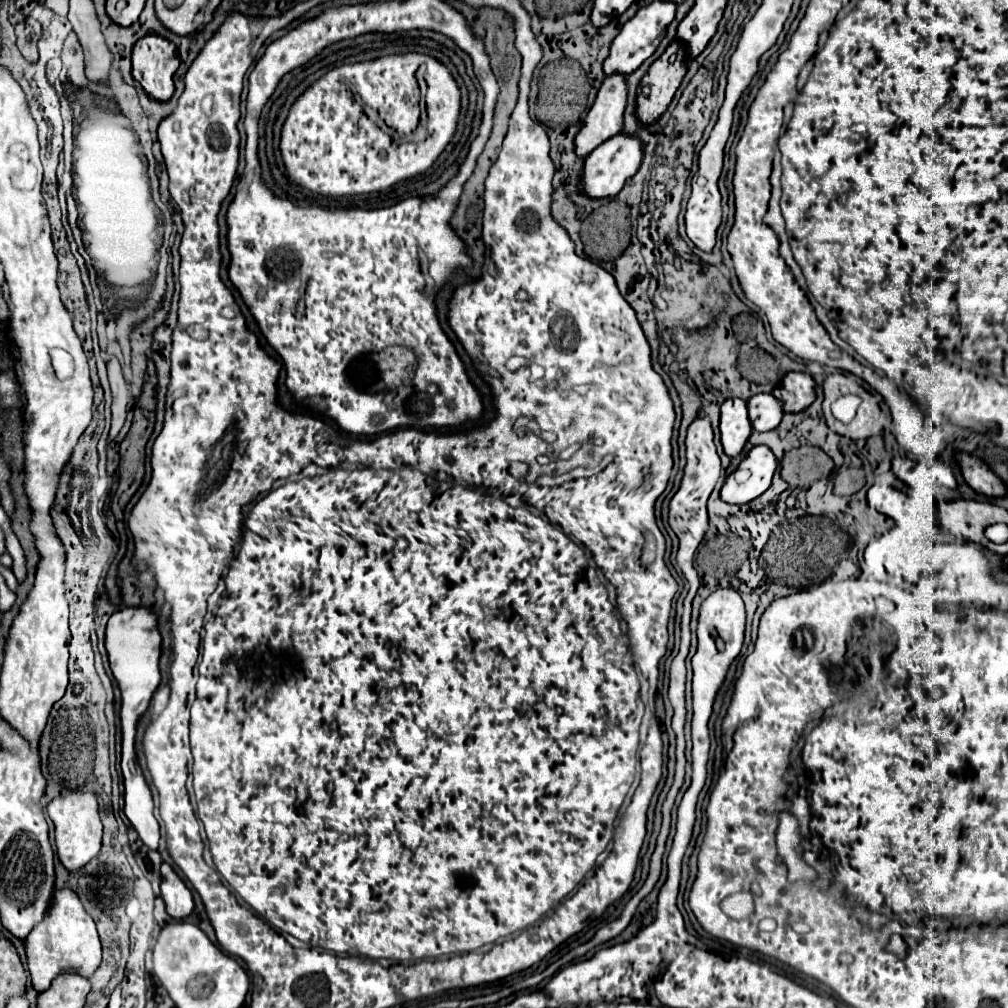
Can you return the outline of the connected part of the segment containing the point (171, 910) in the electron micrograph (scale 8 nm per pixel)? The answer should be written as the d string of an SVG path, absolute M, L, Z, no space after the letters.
M162 864L160 890L162 890L162 900L166 904L166 912L172 918L182 920L194 910L192 892L188 890L188 886L182 882L182 878L168 864Z

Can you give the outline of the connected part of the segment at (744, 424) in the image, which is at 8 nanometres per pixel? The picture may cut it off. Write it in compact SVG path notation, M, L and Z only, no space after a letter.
M728 398L720 408L720 440L726 456L736 458L752 434L746 400Z

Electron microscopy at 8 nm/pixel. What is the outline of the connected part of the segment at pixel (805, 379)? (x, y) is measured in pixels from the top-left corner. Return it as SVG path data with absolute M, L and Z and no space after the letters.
M788 372L772 394L782 400L784 412L800 412L816 400L816 384L810 374Z

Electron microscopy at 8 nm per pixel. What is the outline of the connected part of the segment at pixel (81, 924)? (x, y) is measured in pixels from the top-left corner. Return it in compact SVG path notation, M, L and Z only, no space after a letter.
M60 888L52 894L46 918L38 922L26 938L26 958L32 986L42 992L62 972L76 972L86 978L94 974L102 960L102 948L94 920L84 910L80 898L70 888Z

